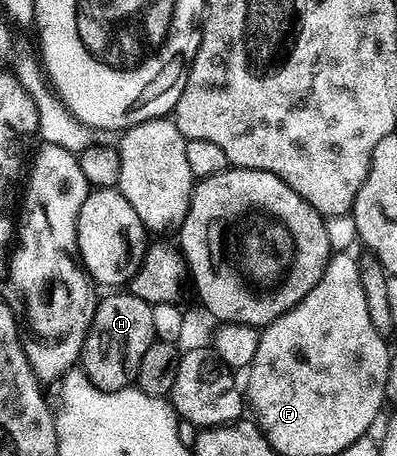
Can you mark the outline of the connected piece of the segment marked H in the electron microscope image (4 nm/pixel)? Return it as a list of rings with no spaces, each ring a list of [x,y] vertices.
[[[108,292],[99,299],[80,362],[86,377],[99,390],[127,390],[135,383],[142,356],[157,341],[152,305],[131,292]]]

